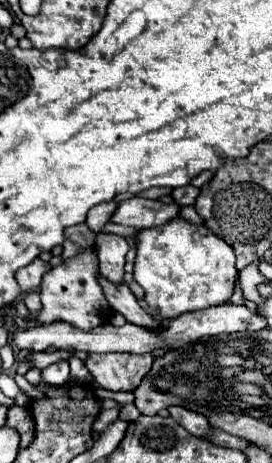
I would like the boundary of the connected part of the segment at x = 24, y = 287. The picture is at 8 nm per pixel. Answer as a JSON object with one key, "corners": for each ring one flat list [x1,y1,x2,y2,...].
{"corners":[[37,259,37,261,29,263,27,267,19,269,17,271,17,283,19,283,21,291,29,293,29,291,37,289,41,285,41,279,43,279,45,271,49,271,49,269,51,269,51,265,45,263,45,261,41,261,41,259]]}

